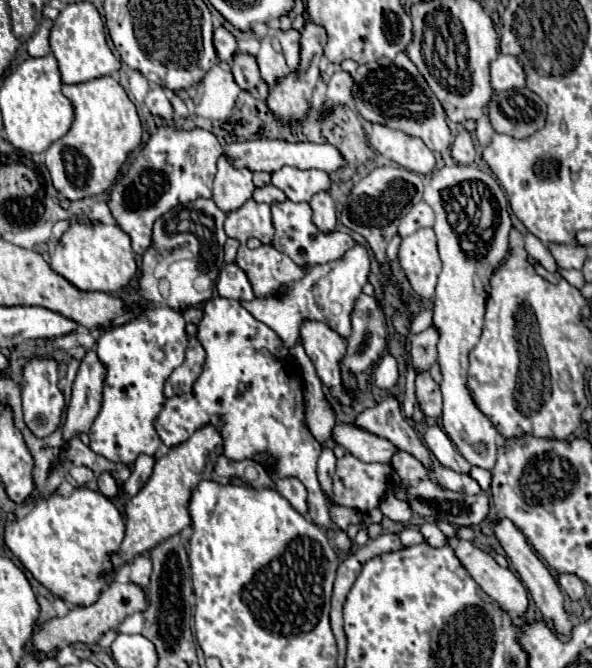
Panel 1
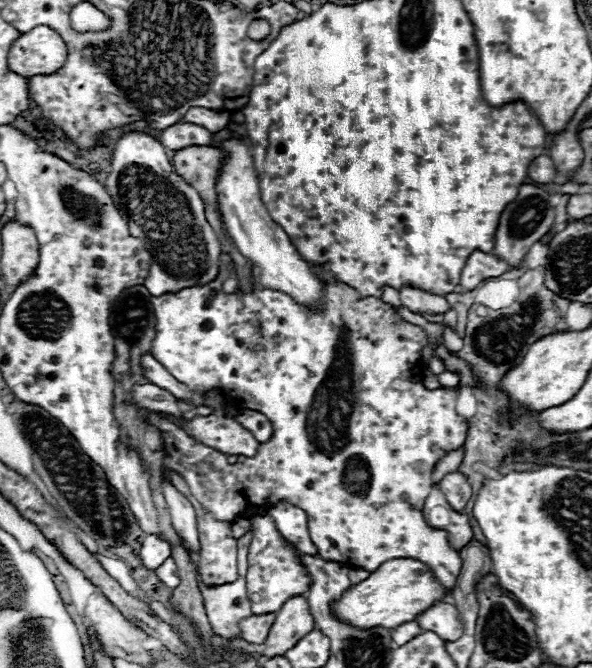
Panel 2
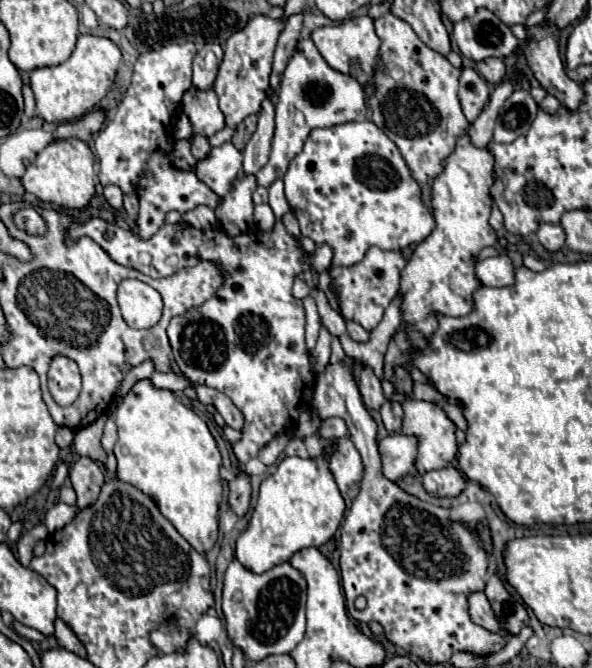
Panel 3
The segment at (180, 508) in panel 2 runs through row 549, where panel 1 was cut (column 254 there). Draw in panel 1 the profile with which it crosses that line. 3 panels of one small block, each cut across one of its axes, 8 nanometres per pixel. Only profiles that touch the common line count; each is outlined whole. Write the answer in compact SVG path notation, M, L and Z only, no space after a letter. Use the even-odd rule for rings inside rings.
M266 184L266 186L254 190L254 200L256 200L256 202L272 204L272 202L282 202L282 200L286 200L286 196L284 196L284 192L282 192L280 188L276 188L274 184Z

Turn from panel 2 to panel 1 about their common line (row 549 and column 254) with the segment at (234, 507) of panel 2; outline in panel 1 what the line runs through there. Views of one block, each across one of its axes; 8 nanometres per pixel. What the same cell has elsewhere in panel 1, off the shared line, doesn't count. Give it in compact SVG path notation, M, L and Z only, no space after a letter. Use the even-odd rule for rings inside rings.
M214 296L202 306L202 320L198 324L198 340L206 350L204 370L192 386L192 394L182 394L166 400L166 406L156 418L156 432L160 440L172 448L186 442L196 430L204 428L206 424L216 426L224 440L224 454L230 460L246 460L252 458L256 452L270 452L278 458L276 472L278 476L296 476L308 490L308 518L324 528L324 530L346 530L350 524L358 524L362 514L354 508L330 504L328 496L324 494L316 472L318 458L322 452L322 445L316 441L307 426L304 426L304 394L302 390L292 390L292 372L288 370L288 350L284 342L260 320L256 320L248 310L240 306L236 300L228 300L222 296Z

